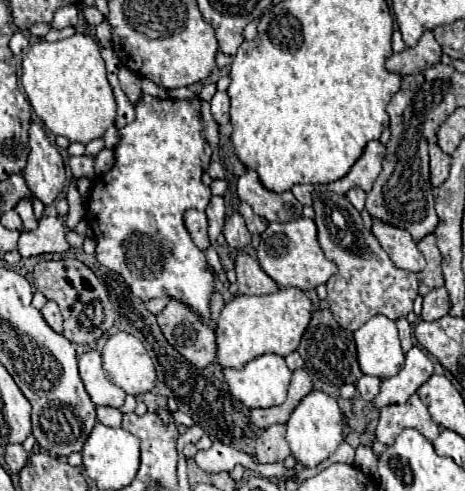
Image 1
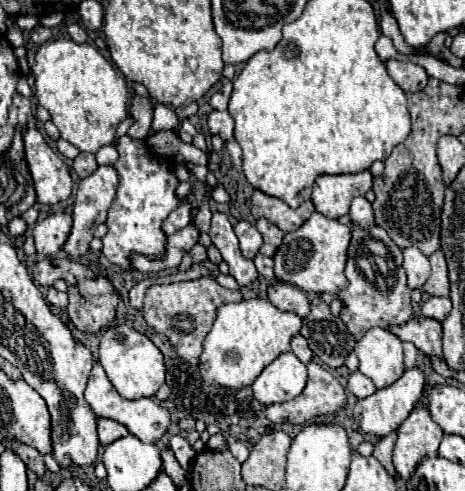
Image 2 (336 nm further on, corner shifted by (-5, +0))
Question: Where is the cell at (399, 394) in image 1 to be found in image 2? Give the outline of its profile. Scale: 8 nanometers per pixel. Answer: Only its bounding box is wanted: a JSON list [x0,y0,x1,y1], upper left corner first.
[354,367,426,437]

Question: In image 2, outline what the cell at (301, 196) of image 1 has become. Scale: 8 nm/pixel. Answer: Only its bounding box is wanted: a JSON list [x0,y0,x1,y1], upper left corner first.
[312,171,372,219]

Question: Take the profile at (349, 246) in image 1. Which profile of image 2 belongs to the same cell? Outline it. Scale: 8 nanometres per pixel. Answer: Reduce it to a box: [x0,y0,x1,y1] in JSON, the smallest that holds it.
[338,223,412,341]

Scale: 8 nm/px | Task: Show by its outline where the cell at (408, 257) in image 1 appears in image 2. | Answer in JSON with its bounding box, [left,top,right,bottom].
[404,247,430,289]

